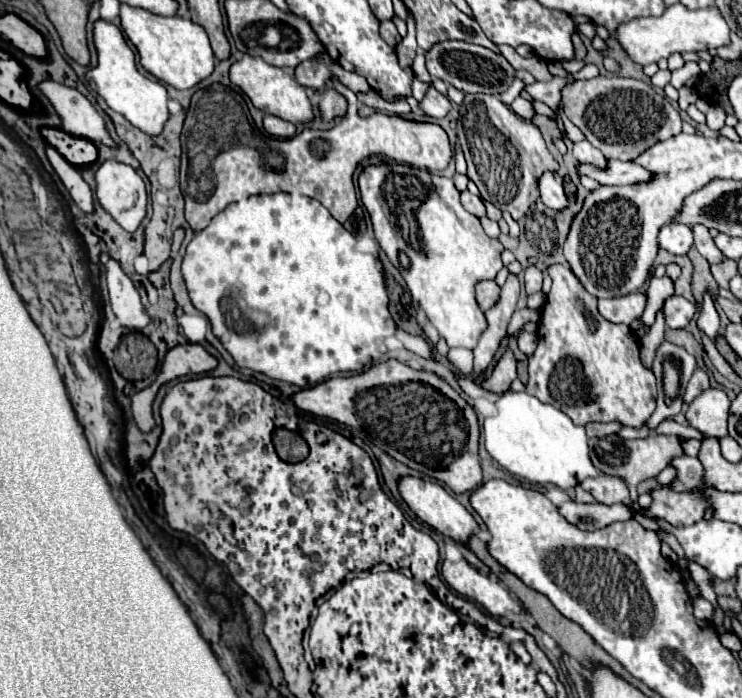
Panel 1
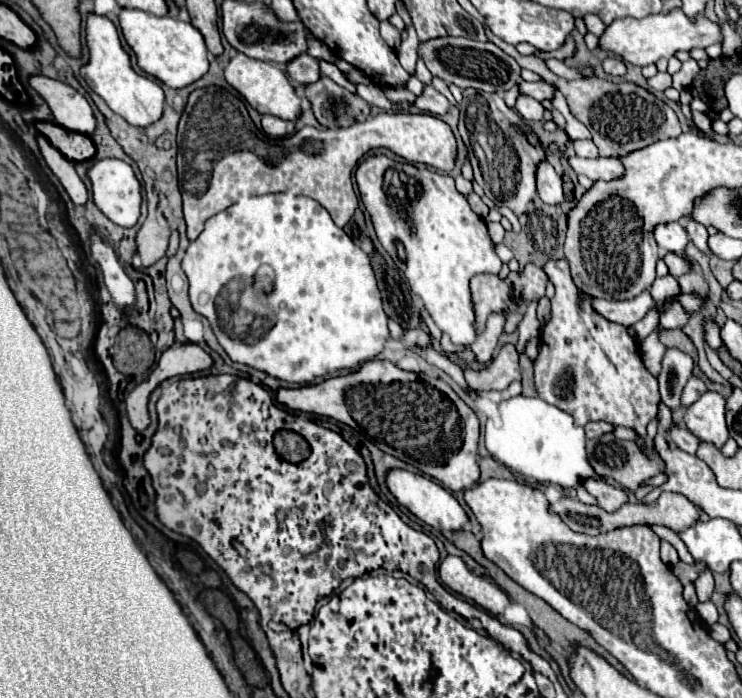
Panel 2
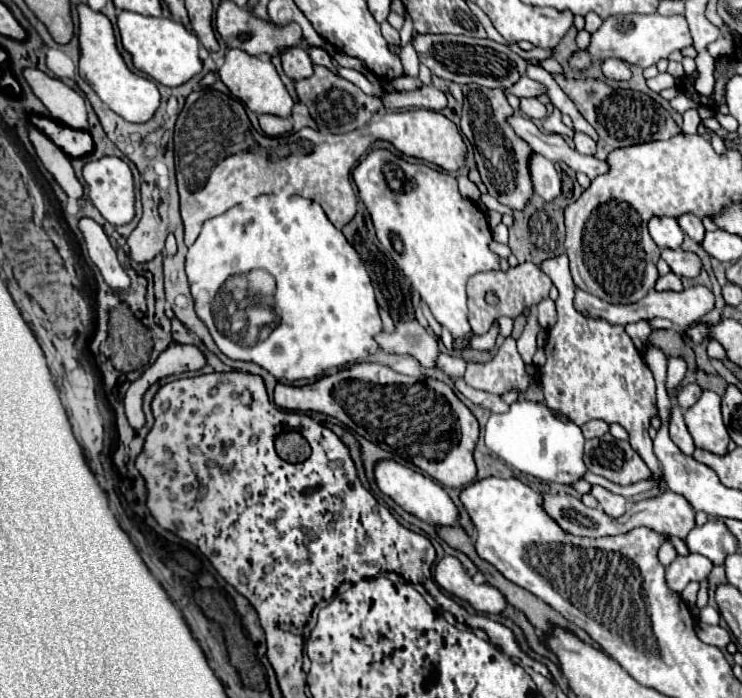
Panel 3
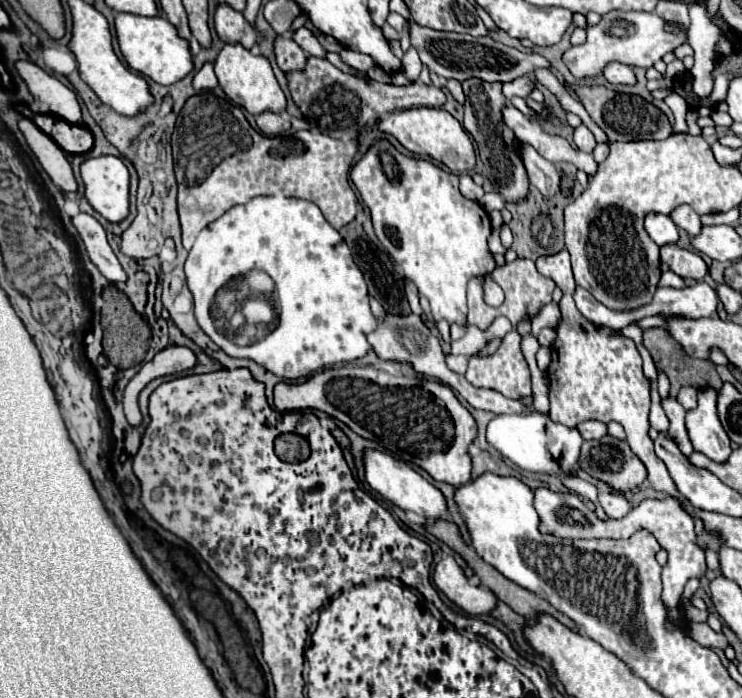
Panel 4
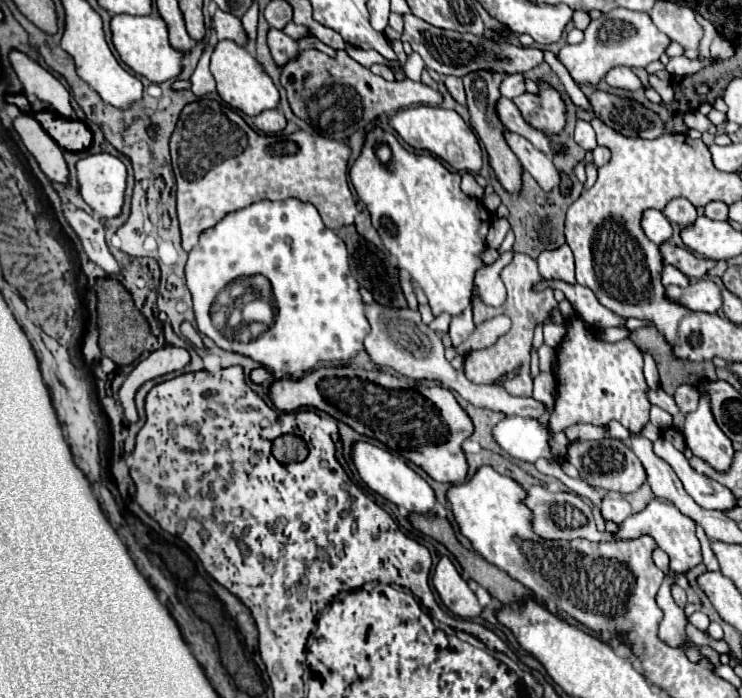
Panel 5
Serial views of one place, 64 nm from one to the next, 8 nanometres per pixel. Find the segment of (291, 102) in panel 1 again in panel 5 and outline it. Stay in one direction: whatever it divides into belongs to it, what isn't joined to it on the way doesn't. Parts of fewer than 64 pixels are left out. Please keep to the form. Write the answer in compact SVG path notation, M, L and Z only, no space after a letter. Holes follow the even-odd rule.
M222 40L216 50L212 52L212 62L210 62L210 70L216 78L218 84L218 94L222 96L222 100L226 104L230 104L232 108L238 108L240 112L248 114L248 116L258 116L264 110L270 108L278 108L280 104L280 92L274 86L272 78L268 76L268 72L264 70L264 66L252 58L246 48L238 46L236 42L230 40Z

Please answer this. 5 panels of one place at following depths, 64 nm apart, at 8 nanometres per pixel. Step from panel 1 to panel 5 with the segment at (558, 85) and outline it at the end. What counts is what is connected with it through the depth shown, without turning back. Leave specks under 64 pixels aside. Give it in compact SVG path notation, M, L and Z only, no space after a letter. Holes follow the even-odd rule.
M516 74L516 76L506 76L502 80L502 86L500 86L500 92L504 98L516 98L520 94L526 92L526 86L524 86L524 76L522 74Z

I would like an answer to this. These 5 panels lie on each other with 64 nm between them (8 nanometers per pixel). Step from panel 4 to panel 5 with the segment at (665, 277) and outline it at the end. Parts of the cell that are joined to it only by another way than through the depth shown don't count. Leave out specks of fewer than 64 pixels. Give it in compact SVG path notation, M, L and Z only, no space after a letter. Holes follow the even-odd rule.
M664 266L664 272L662 272L662 284L664 286L670 286L670 284L676 284L676 286L680 286L680 288L686 288L688 286L688 278L680 272L680 270L676 270L674 266Z

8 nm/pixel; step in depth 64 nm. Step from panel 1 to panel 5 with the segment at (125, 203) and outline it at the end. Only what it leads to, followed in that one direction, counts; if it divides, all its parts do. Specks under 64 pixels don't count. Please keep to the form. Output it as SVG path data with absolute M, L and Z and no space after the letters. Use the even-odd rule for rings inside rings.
M88 154L76 170L86 204L102 218L116 218L124 206L126 166L112 154Z

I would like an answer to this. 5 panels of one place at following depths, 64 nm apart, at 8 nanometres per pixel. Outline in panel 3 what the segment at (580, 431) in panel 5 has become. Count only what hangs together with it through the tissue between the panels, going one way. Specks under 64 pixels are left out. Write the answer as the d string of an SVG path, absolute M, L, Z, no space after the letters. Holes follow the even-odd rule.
M590 420L588 424L582 426L582 432L584 432L584 438L596 438L608 432L608 424L604 420Z

